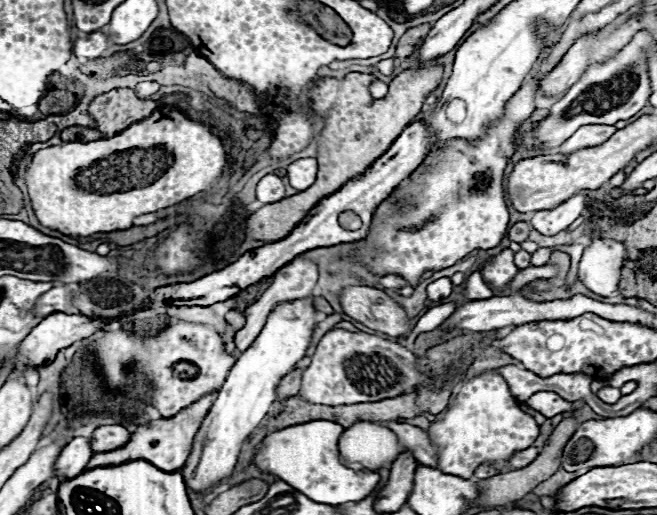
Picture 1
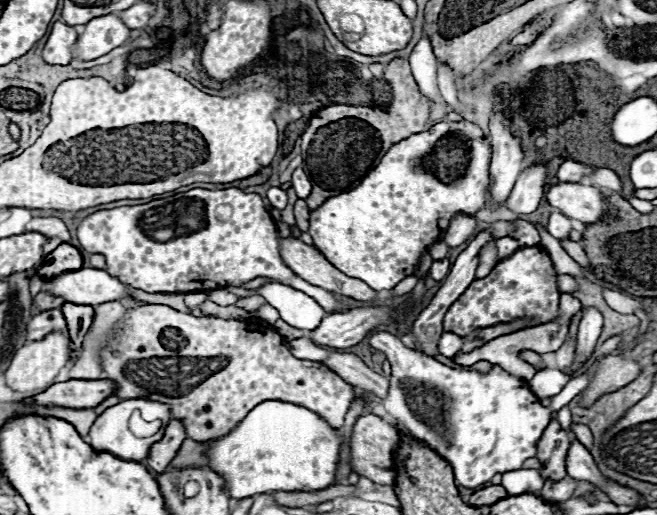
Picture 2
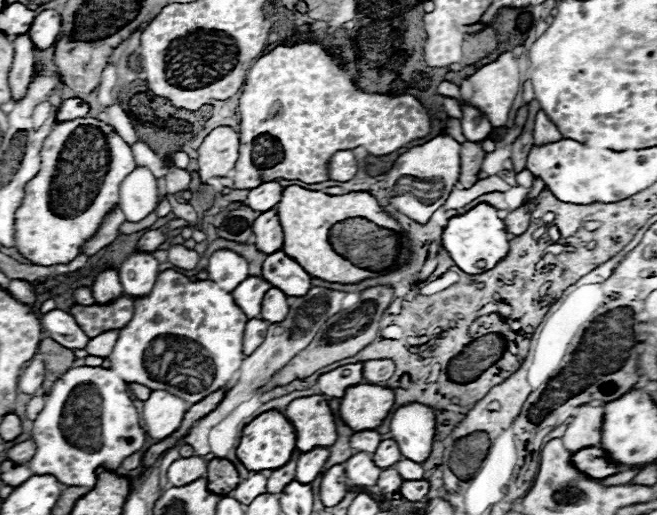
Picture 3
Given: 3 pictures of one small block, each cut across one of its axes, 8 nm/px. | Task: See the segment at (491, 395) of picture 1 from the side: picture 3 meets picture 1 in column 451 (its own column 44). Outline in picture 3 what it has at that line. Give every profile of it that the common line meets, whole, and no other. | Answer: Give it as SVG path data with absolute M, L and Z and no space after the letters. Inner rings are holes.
M78 366L78 368L70 368L62 378L54 382L50 396L46 396L44 410L38 414L38 420L32 426L32 440L36 442L36 454L28 464L28 468L34 474L52 474L66 486L92 488L96 484L94 470L98 466L116 470L126 456L130 456L132 452L144 446L146 434L140 428L138 410L134 408L128 384L120 380L112 368Z

